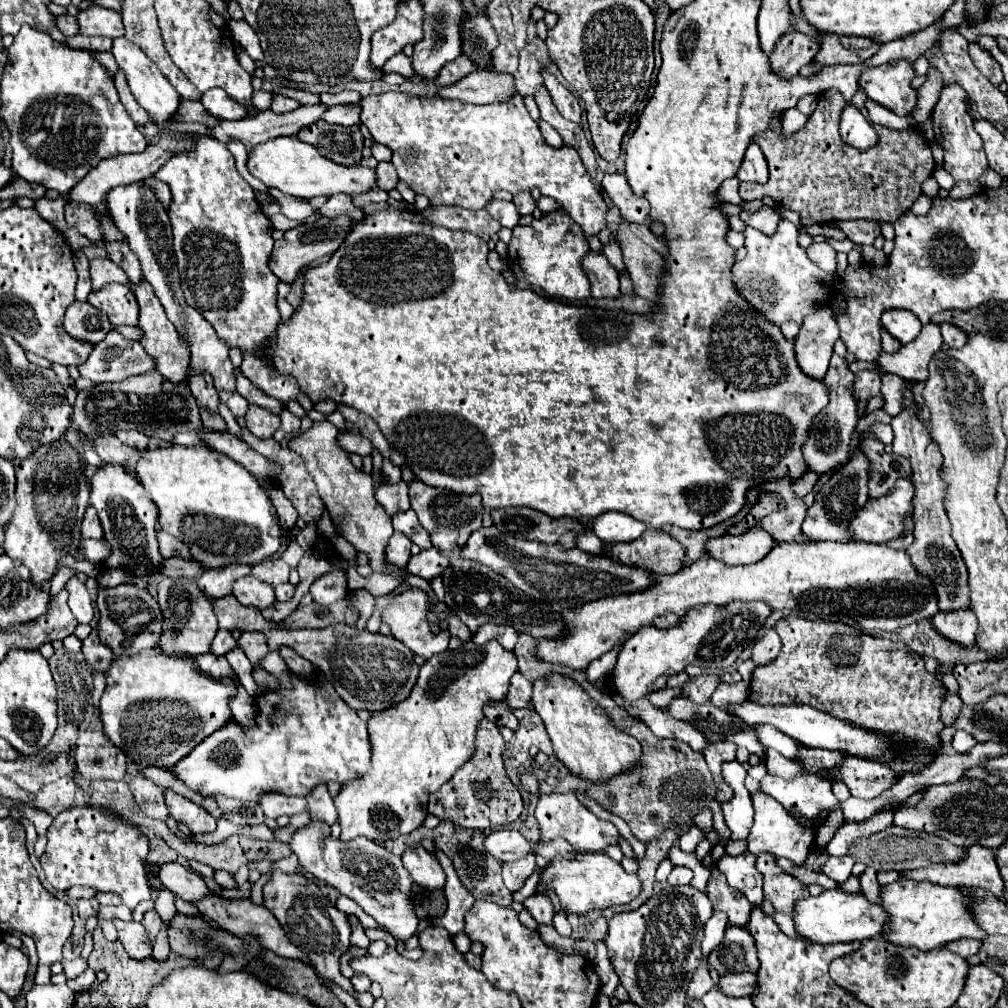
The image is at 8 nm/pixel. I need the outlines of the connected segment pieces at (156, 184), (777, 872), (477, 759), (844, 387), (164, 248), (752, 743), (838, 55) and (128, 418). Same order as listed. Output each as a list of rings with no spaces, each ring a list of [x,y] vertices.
[[[151,176],[151,178],[147,178],[147,180],[145,180],[145,184],[147,184],[149,188],[153,188],[153,190],[155,190],[155,194],[157,194],[157,198],[163,202],[163,206],[165,206],[165,208],[169,208],[169,204],[171,204],[171,191],[169,186],[163,182],[159,182],[159,180],[155,180],[153,176]]]
[[[759,854],[757,870],[763,874],[763,892],[765,892],[765,898],[771,900],[775,912],[783,912],[791,916],[791,912],[795,910],[795,900],[809,896],[807,886],[801,884],[797,878],[785,874],[777,866],[775,856]]]
[[[487,718],[479,722],[475,734],[475,756],[471,756],[471,760],[467,760],[467,764],[463,764],[463,768],[459,768],[459,772],[455,772],[455,776],[443,784],[443,788],[439,788],[439,792],[431,794],[427,810],[441,820],[449,820],[465,828],[491,830],[511,826],[521,818],[523,800],[517,786],[507,778],[503,768],[501,754],[505,752],[507,744],[497,726]]]
[[[833,354],[831,358],[831,366],[823,378],[823,382],[827,384],[829,388],[829,398],[831,402],[827,404],[825,410],[821,410],[815,420],[813,420],[813,426],[811,426],[811,432],[809,432],[809,438],[803,446],[803,456],[805,460],[809,462],[809,468],[813,472],[817,472],[819,476],[825,474],[827,470],[833,470],[833,468],[841,468],[843,464],[849,462],[849,450],[851,450],[851,436],[853,436],[853,430],[857,426],[857,400],[853,398],[851,394],[851,384],[853,384],[853,372],[849,370],[847,366],[847,360],[843,356],[837,356]]]
[[[143,182],[135,184],[135,188],[133,184],[125,188],[113,188],[107,194],[107,210],[115,226],[119,228],[119,232],[125,236],[131,250],[137,254],[141,268],[143,268],[143,276],[153,286],[159,302],[163,304],[167,312],[167,318],[177,326],[185,342],[191,346],[191,366],[195,370],[211,372],[217,392],[221,390],[233,392],[235,390],[235,368],[229,360],[227,344],[223,344],[223,340],[215,336],[215,330],[211,328],[211,324],[195,308],[187,306],[187,302],[183,300],[183,290],[179,286],[177,260],[171,248],[173,236],[171,236],[171,224],[169,224],[167,210],[163,210],[163,206],[147,206],[147,186],[143,186]]]
[[[675,698],[669,704],[669,712],[675,718],[693,724],[693,728],[703,732],[703,736],[707,736],[709,742],[729,740],[737,746],[745,746],[751,754],[757,754],[761,762],[765,762],[767,758],[763,746],[759,746],[759,740],[755,740],[755,730],[737,716],[713,706],[711,702],[697,706],[687,698]]]
[[[819,32],[822,36],[822,47],[813,62],[819,62],[823,66],[831,64],[861,64],[877,54],[879,44],[873,44],[865,50],[847,50],[839,44],[839,36],[831,36],[831,32]]]
[[[151,370],[115,384],[97,384],[91,390],[81,390],[73,406],[73,424],[65,440],[79,450],[81,440],[77,432],[83,432],[93,440],[97,434],[115,434],[121,428],[139,430],[151,438],[171,442],[177,432],[195,432],[201,428],[199,406],[195,396],[191,396],[189,384],[171,384],[169,380],[163,380],[159,372]]]

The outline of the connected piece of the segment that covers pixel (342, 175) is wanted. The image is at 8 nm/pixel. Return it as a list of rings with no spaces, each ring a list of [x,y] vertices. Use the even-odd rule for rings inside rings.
[[[279,136],[275,140],[267,140],[263,144],[257,144],[249,150],[247,170],[265,182],[269,188],[277,188],[281,192],[287,192],[297,198],[315,198],[315,196],[333,196],[333,194],[355,194],[355,192],[367,192],[375,188],[377,176],[375,170],[365,168],[361,164],[355,166],[341,166],[327,158],[323,158],[311,144],[301,142],[295,136]]]

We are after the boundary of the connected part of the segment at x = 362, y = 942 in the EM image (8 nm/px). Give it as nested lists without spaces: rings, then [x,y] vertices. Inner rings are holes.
[[[349,914],[349,921],[351,922],[352,934],[350,938],[350,946],[348,950],[352,946],[361,947],[367,949],[371,943],[370,939],[365,934],[365,931],[358,920],[358,918],[354,915]]]

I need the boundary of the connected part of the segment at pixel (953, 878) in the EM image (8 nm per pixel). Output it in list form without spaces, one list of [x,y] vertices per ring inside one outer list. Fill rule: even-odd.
[[[971,846],[965,860],[957,864],[935,864],[927,868],[917,868],[911,872],[901,872],[909,880],[929,880],[943,886],[971,886],[983,888],[997,898],[1003,898],[1003,878],[995,862],[995,854],[983,846]]]

